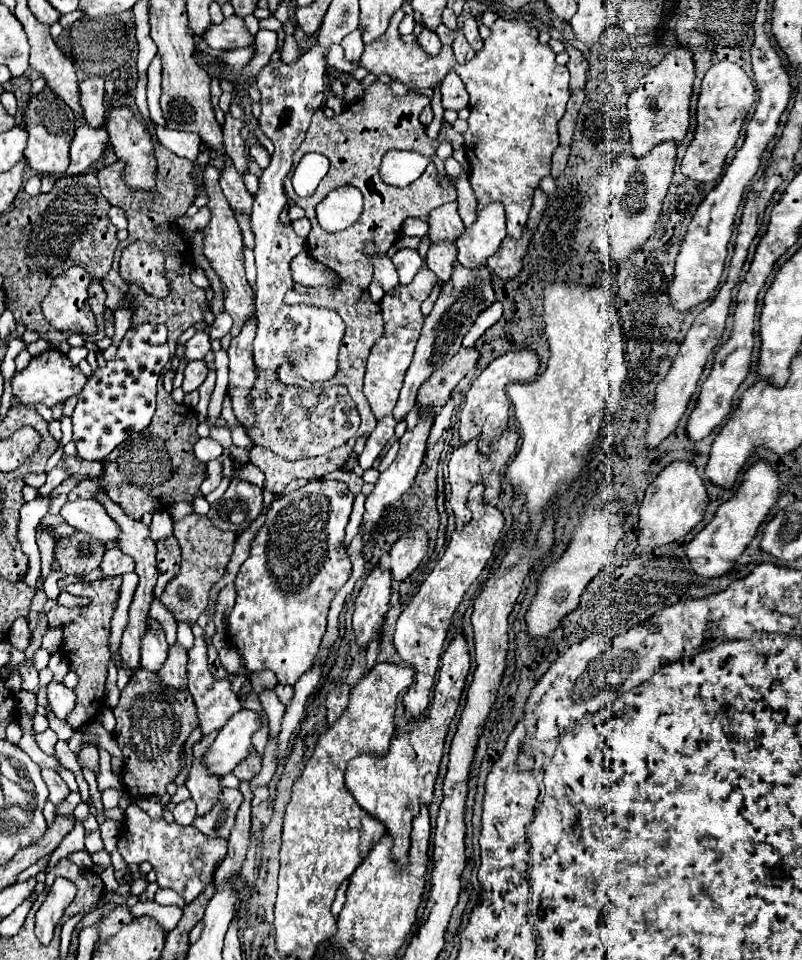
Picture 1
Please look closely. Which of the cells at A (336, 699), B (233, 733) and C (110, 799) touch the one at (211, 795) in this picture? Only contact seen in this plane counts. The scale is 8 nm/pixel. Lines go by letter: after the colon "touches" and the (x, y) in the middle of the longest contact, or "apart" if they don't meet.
A: apart
B: touches (204, 762)
C: apart

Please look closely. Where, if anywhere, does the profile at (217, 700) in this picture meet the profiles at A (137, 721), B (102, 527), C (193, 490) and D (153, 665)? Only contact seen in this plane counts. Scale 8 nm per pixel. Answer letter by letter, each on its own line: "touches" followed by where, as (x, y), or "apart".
A: touches (195, 706)
B: apart
C: apart
D: apart

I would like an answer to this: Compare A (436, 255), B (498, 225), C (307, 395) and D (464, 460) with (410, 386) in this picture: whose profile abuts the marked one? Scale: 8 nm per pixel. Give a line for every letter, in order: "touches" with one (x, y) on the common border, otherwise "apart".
A: touches (451, 275)
B: touches (469, 267)
C: apart
D: apart

